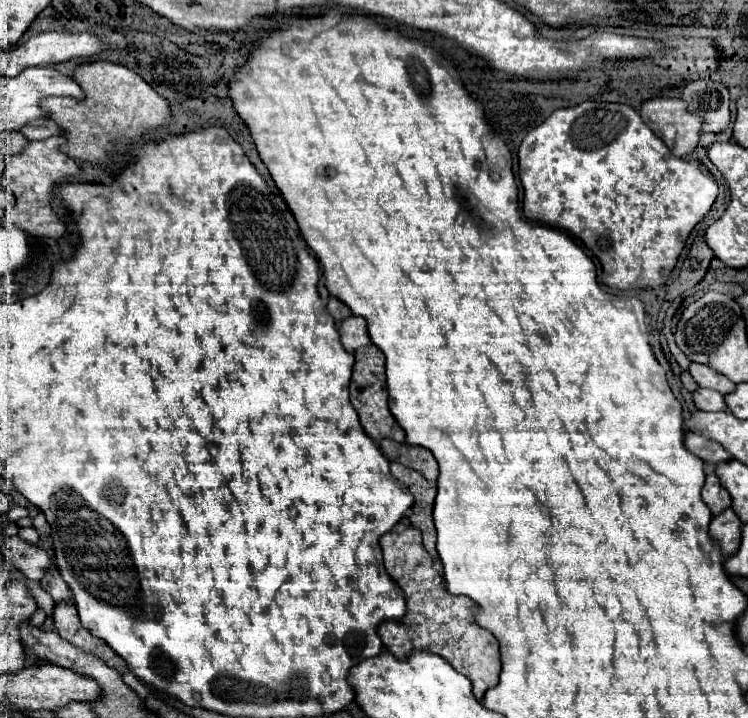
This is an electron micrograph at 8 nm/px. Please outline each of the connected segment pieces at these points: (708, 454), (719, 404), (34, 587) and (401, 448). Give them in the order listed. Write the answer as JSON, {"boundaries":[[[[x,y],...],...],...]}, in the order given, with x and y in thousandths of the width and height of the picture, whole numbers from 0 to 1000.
{"boundaries":[[[[917,602],[914,618],[925,632],[930,632],[933,638],[939,638],[944,646],[952,646],[952,649],[960,643],[973,643],[979,638],[960,616],[947,613],[941,607],[933,607],[928,602]]],[[[933,540],[925,546],[925,557],[930,563],[933,571],[944,571],[944,574],[960,574],[960,571],[971,571],[968,563],[968,552],[963,546],[955,546],[949,540]]],[[[35,808],[35,813],[37,813],[37,819],[40,819],[40,825],[45,827],[45,833],[51,836],[51,844],[61,852],[61,858],[64,861],[70,861],[70,852],[72,852],[72,844],[75,844],[75,838],[53,819],[53,813],[51,811],[40,811],[40,808]]],[[[511,613],[508,627],[513,630],[513,635],[519,641],[540,646],[540,649],[561,657],[570,669],[580,671],[586,666],[586,646],[570,624],[551,621],[551,618],[532,618],[527,613]]]]}

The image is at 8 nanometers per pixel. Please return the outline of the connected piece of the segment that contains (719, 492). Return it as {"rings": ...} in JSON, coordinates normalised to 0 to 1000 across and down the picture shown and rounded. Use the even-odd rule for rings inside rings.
{"rings":[[[947,660],[944,663],[944,674],[939,680],[939,694],[941,694],[944,705],[949,708],[949,713],[955,719],[963,716],[963,713],[968,713],[979,702],[976,688],[963,677],[963,671],[960,671],[960,666],[955,660]]]}

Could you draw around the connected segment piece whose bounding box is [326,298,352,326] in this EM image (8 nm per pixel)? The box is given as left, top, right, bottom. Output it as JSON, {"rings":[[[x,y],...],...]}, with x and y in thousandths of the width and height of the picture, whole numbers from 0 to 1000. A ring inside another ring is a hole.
{"rings":[[[441,415],[439,418],[439,437],[447,443],[447,448],[449,448],[449,454],[455,454],[457,451],[457,446],[463,443],[463,440],[468,440],[471,435],[468,435],[468,429],[465,426],[460,426],[455,418],[449,418],[449,415]]]}

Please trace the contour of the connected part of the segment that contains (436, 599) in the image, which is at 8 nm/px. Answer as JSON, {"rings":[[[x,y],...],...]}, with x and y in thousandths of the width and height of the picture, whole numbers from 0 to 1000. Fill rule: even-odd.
{"rings":[[[545,733],[537,741],[524,738],[508,749],[508,760],[513,769],[513,791],[543,830],[543,858],[535,864],[513,864],[505,872],[505,886],[511,889],[513,903],[535,919],[553,905],[591,914],[610,936],[631,950],[636,975],[644,975],[647,964],[666,953],[666,891],[634,866],[626,833],[604,830],[596,822],[591,802],[580,794],[578,777],[564,760],[564,744],[559,735]]]}

